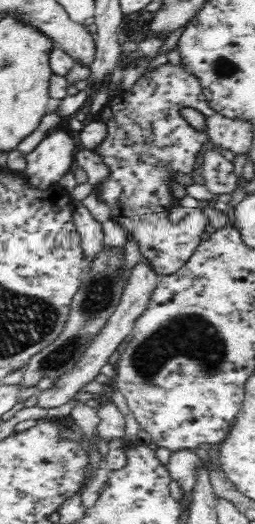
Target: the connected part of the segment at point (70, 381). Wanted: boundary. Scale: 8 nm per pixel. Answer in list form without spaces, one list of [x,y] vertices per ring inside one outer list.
[[[141,257],[141,261],[131,269],[131,276],[127,278],[117,309],[110,315],[107,323],[91,340],[91,343],[88,343],[85,353],[81,354],[81,359],[75,363],[73,369],[56,379],[55,387],[42,391],[41,395],[38,396],[37,407],[41,407],[41,409],[61,407],[72,401],[76,394],[81,392],[82,388],[85,388],[87,383],[95,380],[100,374],[102,367],[109,364],[109,357],[117,351],[117,347],[133,334],[132,329],[135,320],[147,309],[147,305],[151,301],[151,295],[153,295],[155,287],[159,285],[160,279],[161,275],[150,266],[148,259]]]

